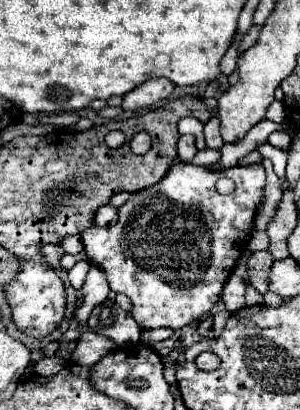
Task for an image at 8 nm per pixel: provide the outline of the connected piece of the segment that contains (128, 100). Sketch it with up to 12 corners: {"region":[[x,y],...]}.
{"region":[[154,78],[122,100],[122,110],[140,110],[170,98],[174,84]]}

